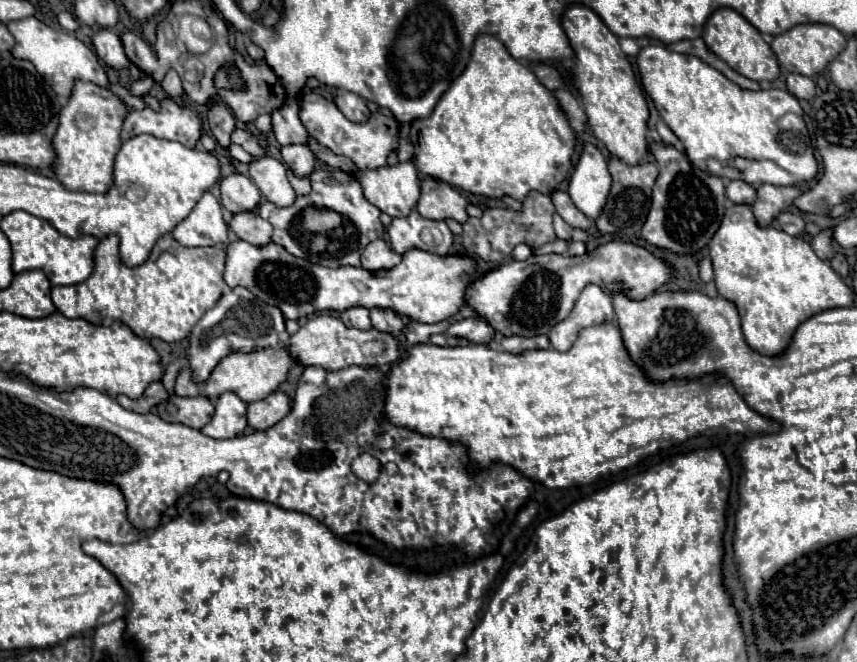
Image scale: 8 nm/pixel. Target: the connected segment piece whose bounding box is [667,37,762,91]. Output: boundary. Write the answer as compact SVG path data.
M701 37L693 40L683 40L673 44L668 44L667 47L675 52L694 55L710 64L721 73L723 73L729 80L740 86L744 89L749 90L761 90L762 86L760 83L747 79L742 75L739 75L736 71L733 71L727 63L721 61L715 54L709 51L708 47L705 45L705 42Z

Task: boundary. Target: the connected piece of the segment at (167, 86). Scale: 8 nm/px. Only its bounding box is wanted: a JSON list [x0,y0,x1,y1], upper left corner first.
[161,71,183,97]

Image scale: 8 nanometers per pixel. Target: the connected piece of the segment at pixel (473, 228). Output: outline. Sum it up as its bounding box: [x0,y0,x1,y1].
[463,193,555,263]

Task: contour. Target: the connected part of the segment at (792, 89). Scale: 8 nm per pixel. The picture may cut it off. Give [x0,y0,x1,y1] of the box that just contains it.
[787,73,817,101]

